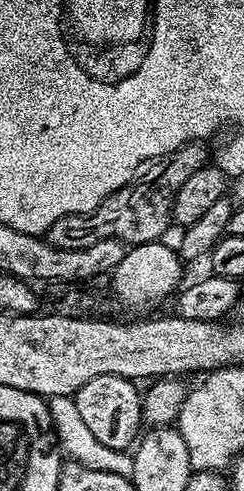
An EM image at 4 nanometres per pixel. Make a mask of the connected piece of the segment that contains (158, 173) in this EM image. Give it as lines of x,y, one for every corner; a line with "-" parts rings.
199,141
178,147
170,155
154,160
138,178
105,197
105,201
89,214
61,217
61,221
51,227
49,242
61,249
85,249
106,239
120,239
128,245
151,245
162,240
159,238
173,223
171,210
177,189
181,189
181,185
185,185
185,181
189,181
189,177
208,162
207,151
203,147
206,146

